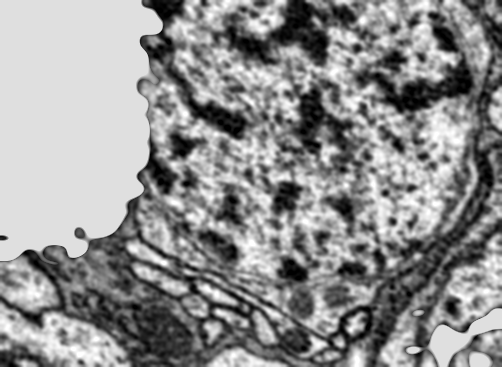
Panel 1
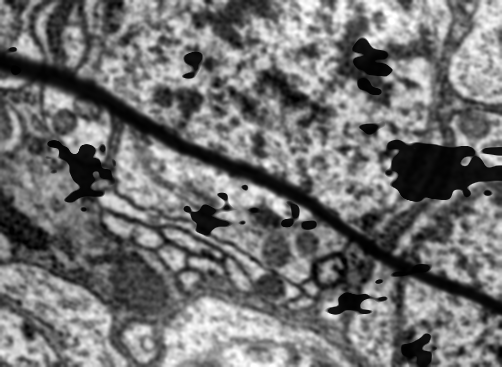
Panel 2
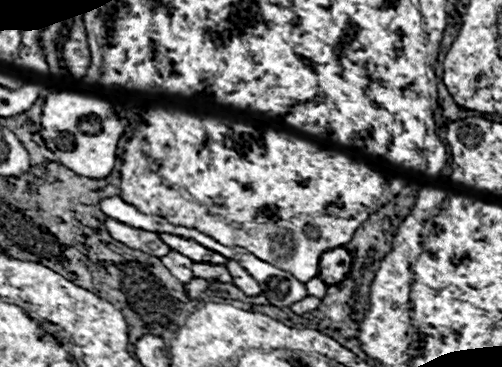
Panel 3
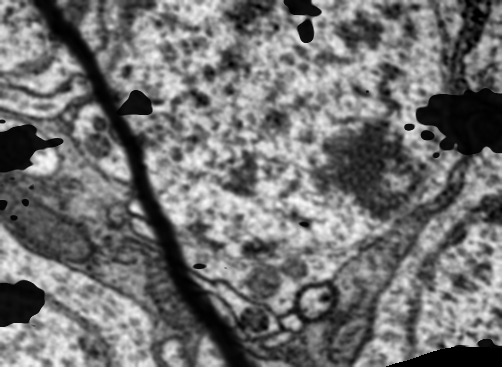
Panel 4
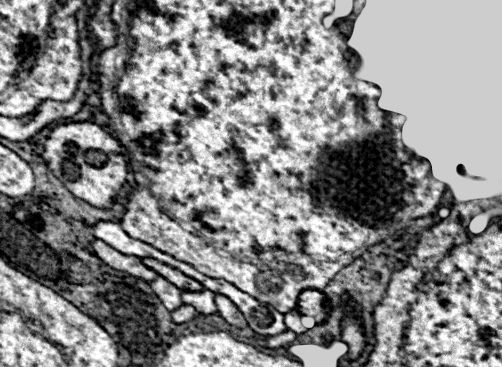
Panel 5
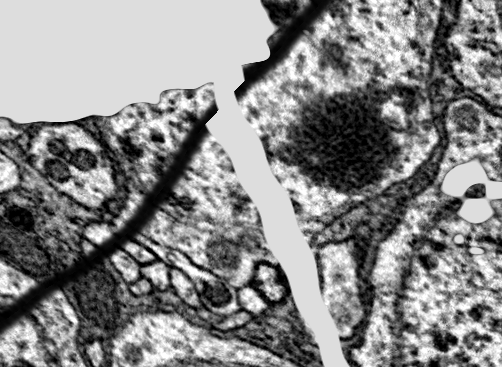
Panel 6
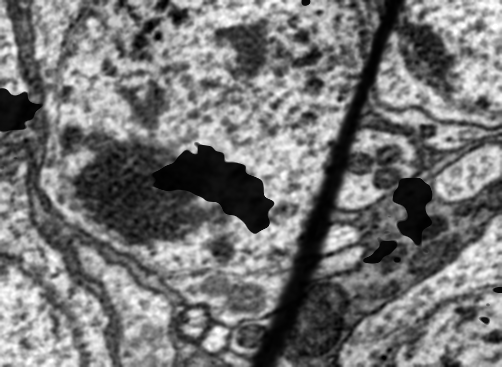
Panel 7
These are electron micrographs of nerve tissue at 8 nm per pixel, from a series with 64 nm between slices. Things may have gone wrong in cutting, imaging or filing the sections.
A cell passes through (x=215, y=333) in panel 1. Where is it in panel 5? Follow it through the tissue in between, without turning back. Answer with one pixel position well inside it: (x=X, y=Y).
(x=186, y=313)

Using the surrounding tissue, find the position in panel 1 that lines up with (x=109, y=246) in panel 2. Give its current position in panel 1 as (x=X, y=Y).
(x=136, y=293)

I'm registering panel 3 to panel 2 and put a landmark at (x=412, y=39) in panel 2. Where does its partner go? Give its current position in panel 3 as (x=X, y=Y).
(x=407, y=40)

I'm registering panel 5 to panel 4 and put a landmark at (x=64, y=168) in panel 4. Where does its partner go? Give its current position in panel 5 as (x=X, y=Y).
(x=34, y=185)

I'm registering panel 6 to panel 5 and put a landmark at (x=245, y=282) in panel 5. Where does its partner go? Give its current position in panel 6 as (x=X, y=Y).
(x=199, y=254)

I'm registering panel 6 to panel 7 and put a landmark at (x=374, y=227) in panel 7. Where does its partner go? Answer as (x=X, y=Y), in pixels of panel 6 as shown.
(x=74, y=224)

